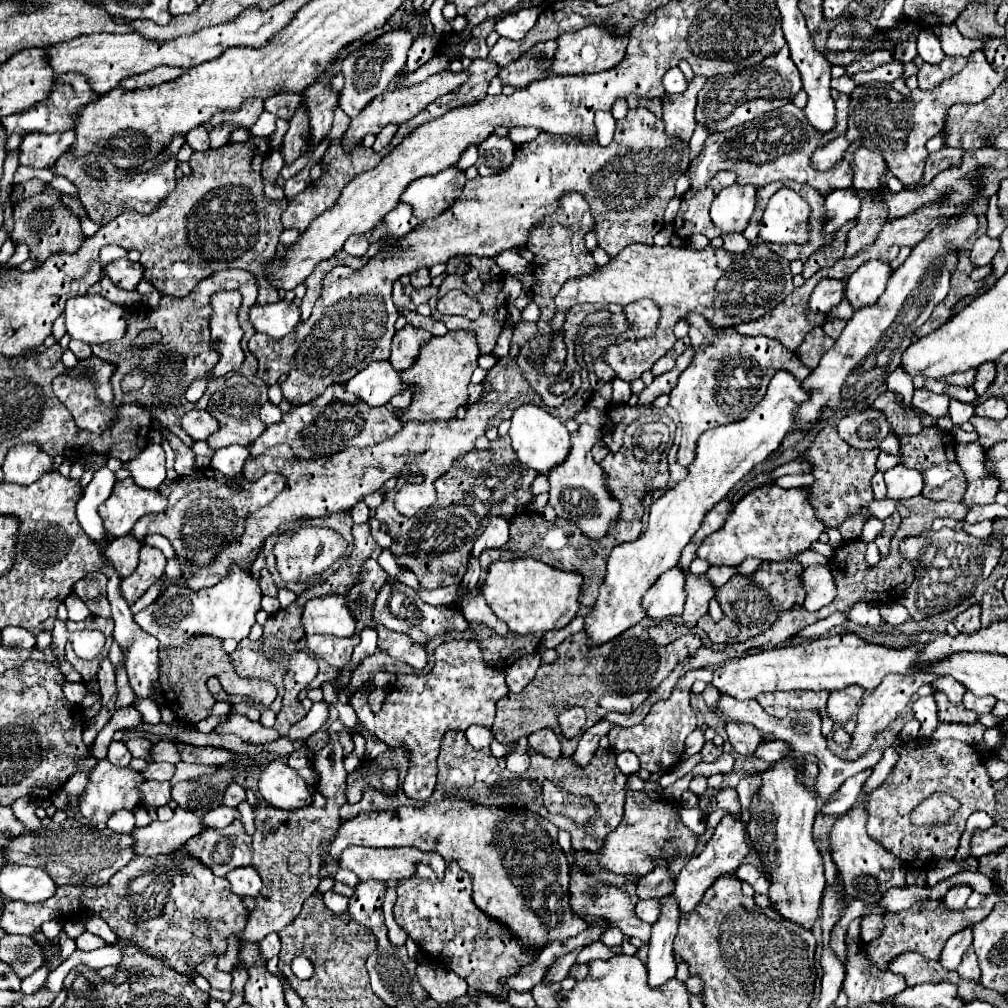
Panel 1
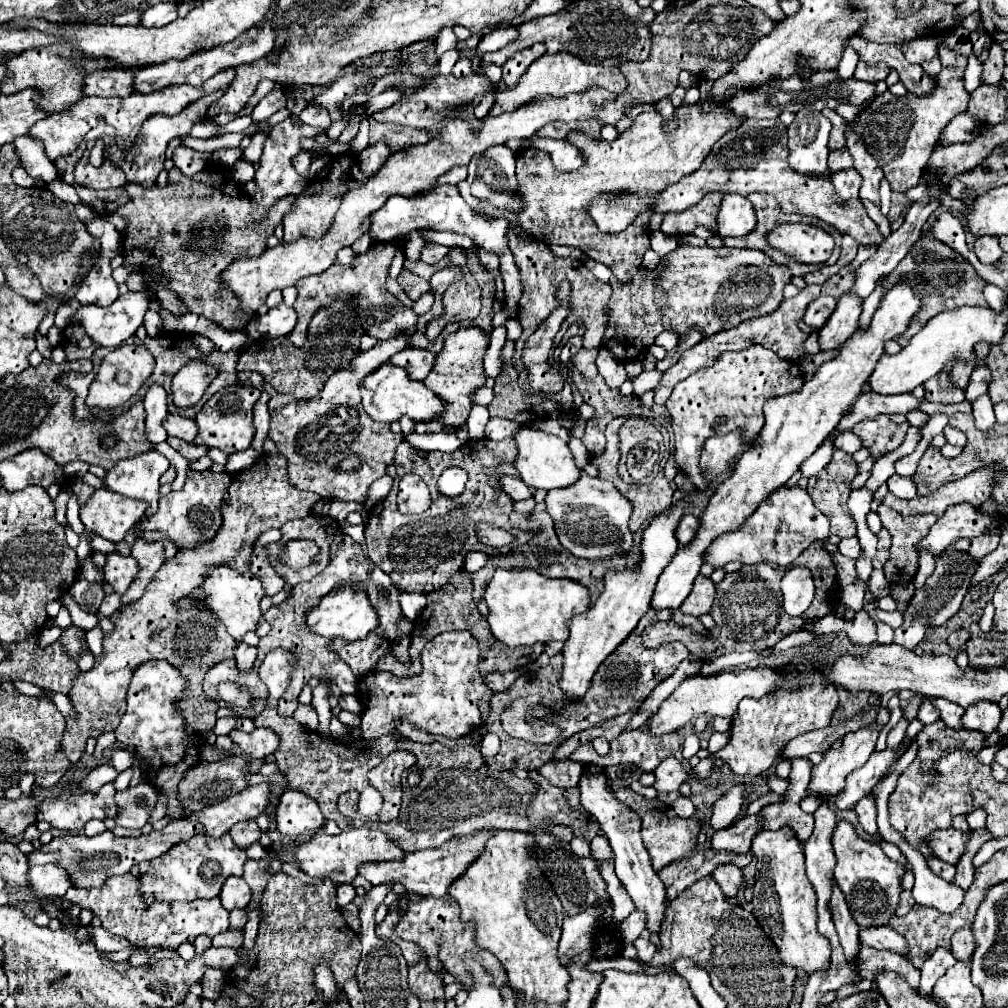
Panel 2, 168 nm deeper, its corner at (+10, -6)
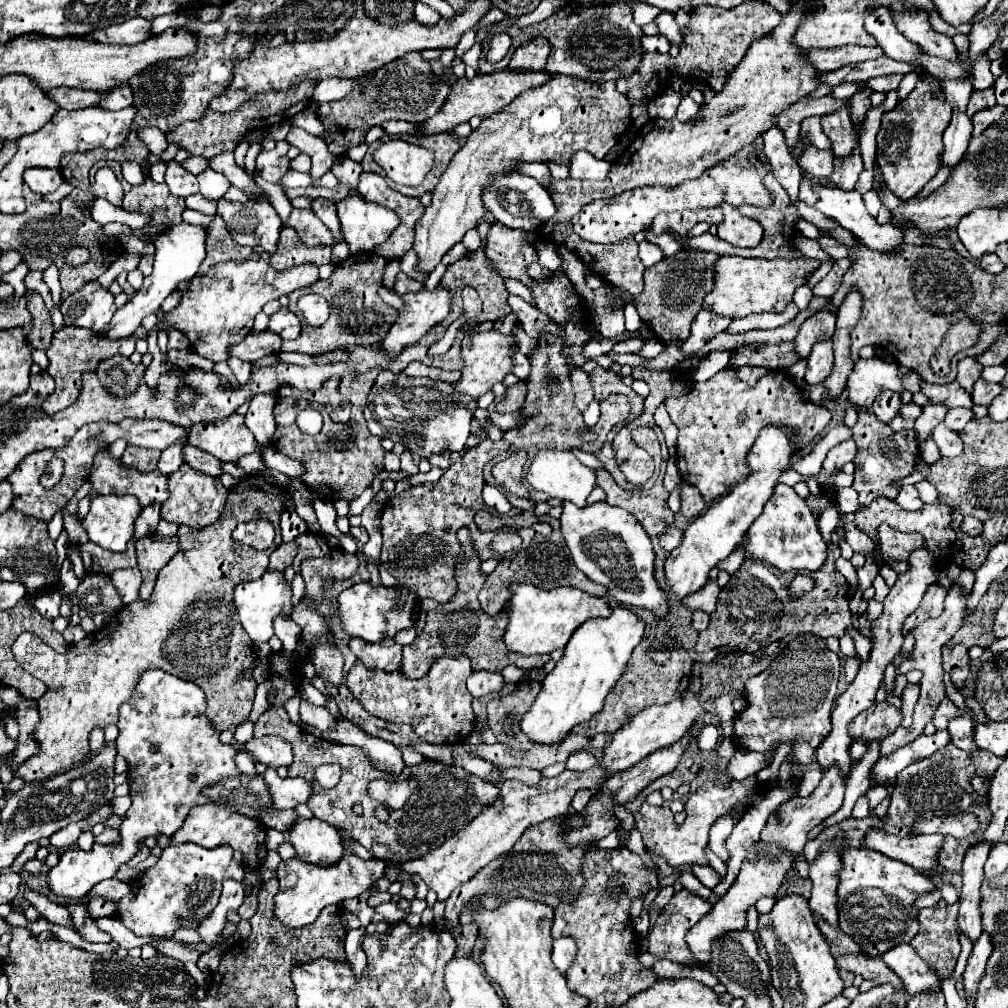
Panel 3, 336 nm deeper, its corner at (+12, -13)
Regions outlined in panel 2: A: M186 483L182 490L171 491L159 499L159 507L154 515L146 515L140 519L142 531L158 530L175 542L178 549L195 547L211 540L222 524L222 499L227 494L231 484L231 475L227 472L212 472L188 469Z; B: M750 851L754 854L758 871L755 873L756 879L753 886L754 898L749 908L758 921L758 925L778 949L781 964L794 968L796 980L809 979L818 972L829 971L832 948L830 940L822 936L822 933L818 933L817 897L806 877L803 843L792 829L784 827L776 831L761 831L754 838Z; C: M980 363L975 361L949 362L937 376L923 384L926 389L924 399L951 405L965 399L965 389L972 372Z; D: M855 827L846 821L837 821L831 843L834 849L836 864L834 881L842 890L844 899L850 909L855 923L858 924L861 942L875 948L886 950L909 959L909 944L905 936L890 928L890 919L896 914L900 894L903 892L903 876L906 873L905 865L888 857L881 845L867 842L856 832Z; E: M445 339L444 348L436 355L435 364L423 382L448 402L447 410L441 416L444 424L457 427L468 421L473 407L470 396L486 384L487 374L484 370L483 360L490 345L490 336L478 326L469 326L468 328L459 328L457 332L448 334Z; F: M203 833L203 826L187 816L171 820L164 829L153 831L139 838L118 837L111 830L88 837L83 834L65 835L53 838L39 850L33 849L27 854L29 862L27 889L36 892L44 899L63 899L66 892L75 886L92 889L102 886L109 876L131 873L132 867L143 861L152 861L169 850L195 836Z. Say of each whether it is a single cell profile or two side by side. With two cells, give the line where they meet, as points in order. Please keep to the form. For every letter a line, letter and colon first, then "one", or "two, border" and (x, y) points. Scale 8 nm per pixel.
A: one
B: one
C: two, border (955, 363), (950, 370), (950, 378), (959, 388), (964, 389)
D: two, border (888, 925), (865, 927), (861, 930)
E: one
F: two, border (29, 867), (46, 863), (59, 864), (65, 869), (76, 885)

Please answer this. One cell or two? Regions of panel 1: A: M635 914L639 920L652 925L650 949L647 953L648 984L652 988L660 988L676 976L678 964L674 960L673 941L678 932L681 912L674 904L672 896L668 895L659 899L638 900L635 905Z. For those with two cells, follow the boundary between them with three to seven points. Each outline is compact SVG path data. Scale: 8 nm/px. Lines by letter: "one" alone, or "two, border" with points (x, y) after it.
A: two, border (659, 898), (659, 915), (652, 925)

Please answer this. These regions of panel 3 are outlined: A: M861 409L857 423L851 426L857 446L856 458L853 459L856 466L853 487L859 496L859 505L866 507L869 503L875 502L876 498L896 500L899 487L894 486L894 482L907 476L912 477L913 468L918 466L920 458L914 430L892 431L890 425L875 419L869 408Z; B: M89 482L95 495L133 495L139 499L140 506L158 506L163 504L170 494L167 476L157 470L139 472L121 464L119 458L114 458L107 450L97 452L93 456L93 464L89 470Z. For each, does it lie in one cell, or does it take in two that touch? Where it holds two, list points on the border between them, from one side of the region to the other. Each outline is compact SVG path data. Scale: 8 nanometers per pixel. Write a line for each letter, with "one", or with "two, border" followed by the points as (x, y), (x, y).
A: one
B: one

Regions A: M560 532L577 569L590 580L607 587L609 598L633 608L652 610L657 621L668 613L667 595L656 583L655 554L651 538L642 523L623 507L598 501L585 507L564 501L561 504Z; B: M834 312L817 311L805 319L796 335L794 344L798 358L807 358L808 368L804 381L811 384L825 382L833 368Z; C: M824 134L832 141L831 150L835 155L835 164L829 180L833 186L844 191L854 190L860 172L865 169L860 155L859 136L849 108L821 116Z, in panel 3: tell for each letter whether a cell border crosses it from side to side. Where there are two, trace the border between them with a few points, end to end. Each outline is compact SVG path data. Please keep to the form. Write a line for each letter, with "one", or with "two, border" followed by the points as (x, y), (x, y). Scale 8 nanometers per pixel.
A: one
B: two, border (832, 338), (829, 337), (817, 341), (811, 347), (811, 351), (806, 357)
C: two, border (858, 148), (843, 158), (835, 157)

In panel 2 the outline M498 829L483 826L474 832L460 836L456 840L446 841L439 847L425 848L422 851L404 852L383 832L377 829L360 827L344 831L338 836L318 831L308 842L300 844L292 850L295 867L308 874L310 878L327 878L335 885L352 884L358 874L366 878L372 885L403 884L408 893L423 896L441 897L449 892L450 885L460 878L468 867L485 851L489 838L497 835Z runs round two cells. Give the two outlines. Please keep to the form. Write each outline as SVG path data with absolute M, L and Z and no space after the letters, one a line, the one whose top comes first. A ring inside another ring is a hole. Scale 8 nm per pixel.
M483 826L474 832L460 836L456 840L446 841L439 847L425 848L422 851L406 852L399 860L382 863L367 863L359 869L359 874L372 885L403 884L408 893L418 893L423 896L441 897L449 892L450 885L460 878L468 867L485 851L489 838L497 835L498 829L493 826Z
M360 827L344 831L338 836L328 835L323 831L318 831L308 842L300 844L292 850L295 867L308 874L310 878L327 878L335 885L352 884L359 874L359 869L367 863L382 863L392 860L399 860L404 857L405 852L397 846L395 840L391 840L383 832L377 829Z

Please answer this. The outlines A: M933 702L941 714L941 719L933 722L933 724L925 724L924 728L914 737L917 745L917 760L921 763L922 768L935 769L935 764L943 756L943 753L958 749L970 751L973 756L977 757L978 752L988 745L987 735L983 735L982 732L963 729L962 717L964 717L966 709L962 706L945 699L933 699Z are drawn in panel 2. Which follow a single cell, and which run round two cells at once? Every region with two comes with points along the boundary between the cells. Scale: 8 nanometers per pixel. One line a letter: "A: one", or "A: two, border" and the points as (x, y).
A: two, border (941, 719), (948, 727), (955, 730), (963, 729)

